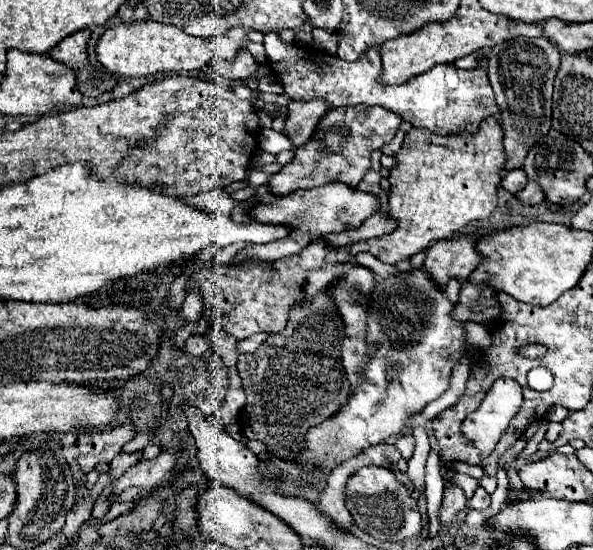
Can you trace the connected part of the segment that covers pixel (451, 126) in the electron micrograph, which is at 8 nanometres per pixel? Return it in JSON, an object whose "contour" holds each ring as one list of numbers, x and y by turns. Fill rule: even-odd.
{"contour":[[268,32,264,34,264,48,266,48,268,64,274,76,280,80,284,94,290,100,324,98,334,108,358,106,358,104,384,106,400,114,402,120,408,120,418,128,428,128,434,134,476,132,478,122,498,114,494,92,486,78,484,68,458,70,452,64,434,66,424,74,412,76,402,86,384,86,380,82,382,58,376,46,370,48,364,56,360,56,356,62,346,62,338,56,316,52,296,42,284,42,278,32],[316,58,320,58,320,62]]}

